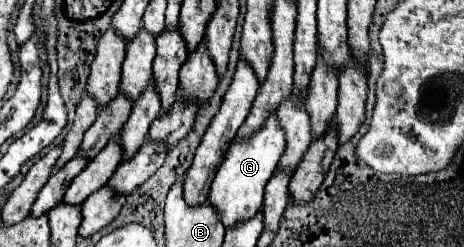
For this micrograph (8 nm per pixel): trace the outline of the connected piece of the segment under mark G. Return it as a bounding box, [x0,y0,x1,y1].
[209,114,285,226]

